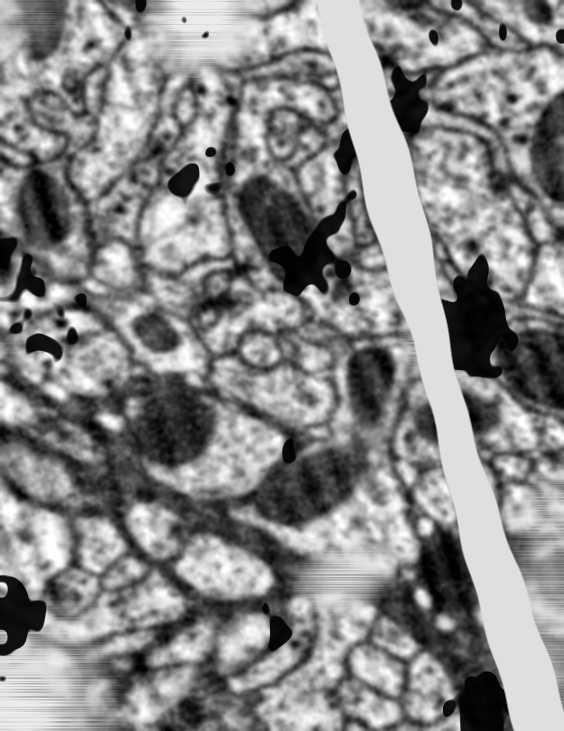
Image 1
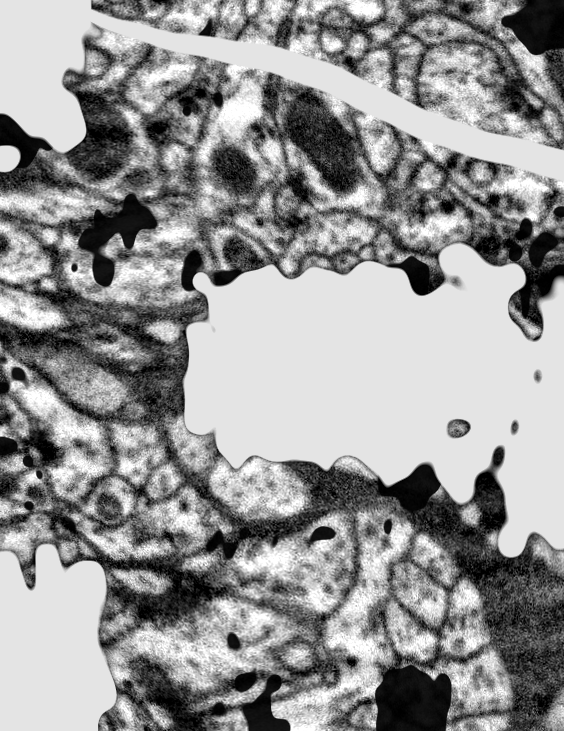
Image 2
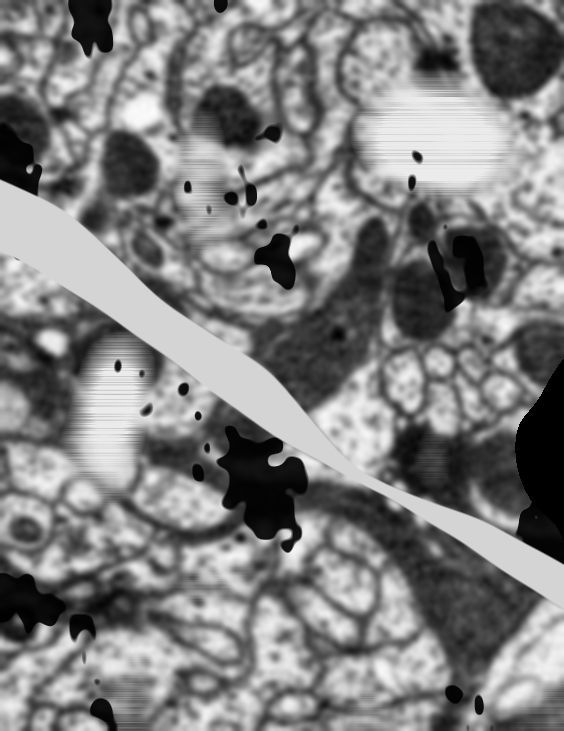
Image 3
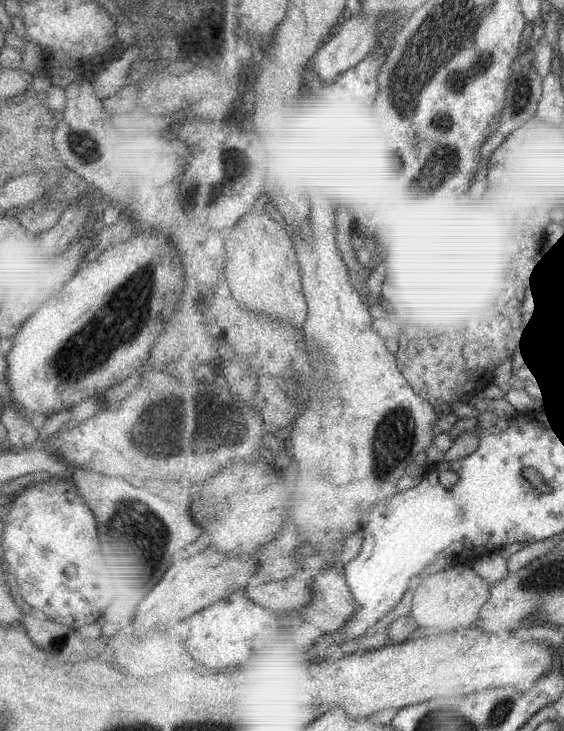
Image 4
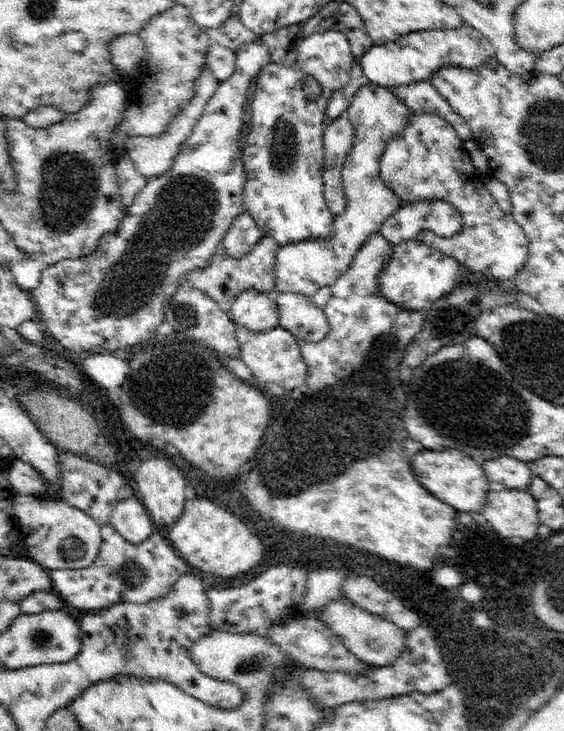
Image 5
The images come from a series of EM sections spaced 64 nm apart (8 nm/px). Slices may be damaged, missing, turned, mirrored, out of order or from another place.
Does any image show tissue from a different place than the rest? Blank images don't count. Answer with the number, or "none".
4

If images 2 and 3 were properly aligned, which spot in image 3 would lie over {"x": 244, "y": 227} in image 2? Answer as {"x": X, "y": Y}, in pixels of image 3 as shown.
{"x": 138, "y": 212}

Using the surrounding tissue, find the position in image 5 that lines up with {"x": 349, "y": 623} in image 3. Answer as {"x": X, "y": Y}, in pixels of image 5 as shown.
{"x": 370, "y": 668}

